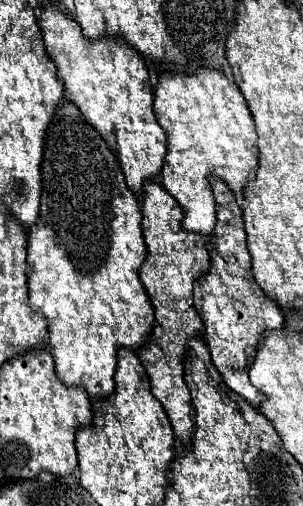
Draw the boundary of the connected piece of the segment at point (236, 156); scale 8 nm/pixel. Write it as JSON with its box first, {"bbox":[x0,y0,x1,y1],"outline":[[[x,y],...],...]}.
{"bbox":[154,66,256,234],"outline":[[[200,66],[190,74],[162,72],[154,88],[154,114],[168,134],[168,152],[162,166],[162,184],[184,208],[188,232],[212,234],[216,208],[208,174],[224,180],[232,192],[242,192],[252,172],[256,174],[256,132],[254,120],[238,86],[220,70]]]}

